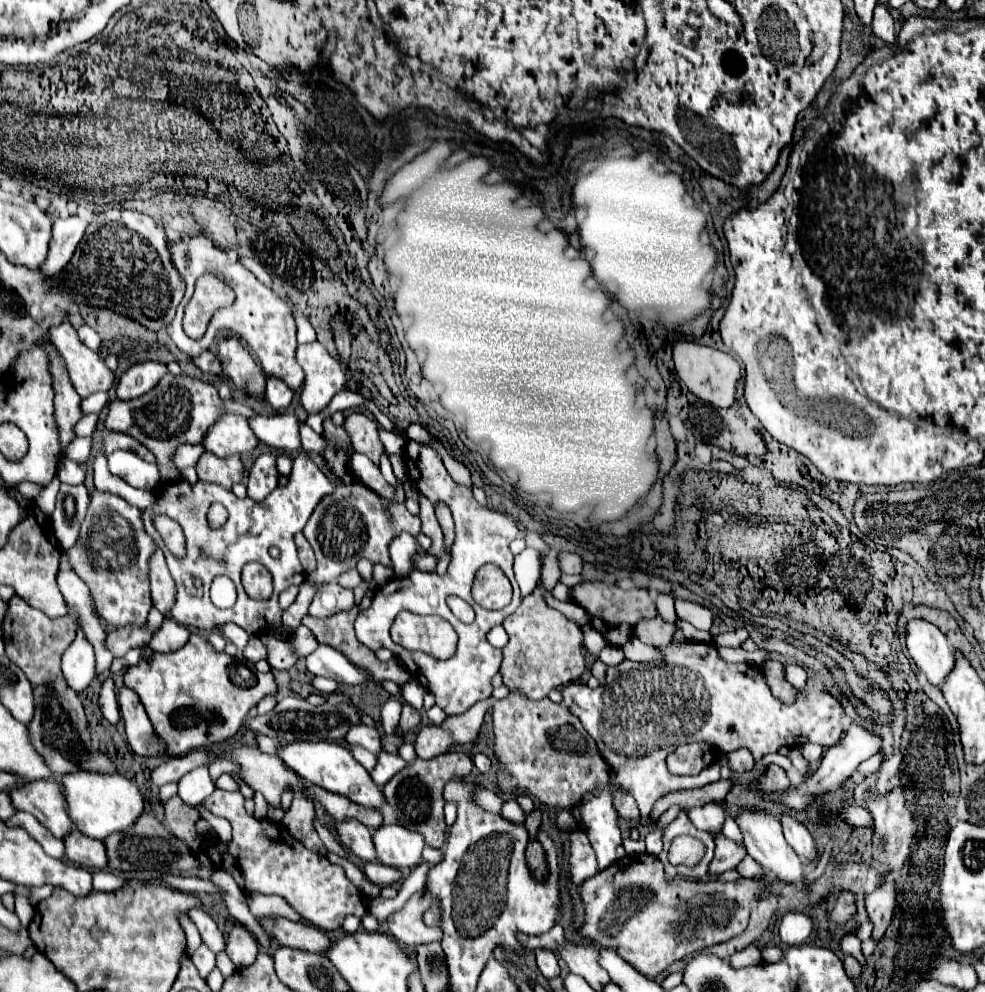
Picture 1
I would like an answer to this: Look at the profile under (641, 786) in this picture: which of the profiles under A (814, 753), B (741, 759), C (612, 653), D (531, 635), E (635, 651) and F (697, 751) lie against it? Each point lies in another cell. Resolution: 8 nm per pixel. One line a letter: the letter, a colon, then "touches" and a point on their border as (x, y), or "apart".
A: touches (811, 742)
B: touches (748, 750)
C: touches (617, 664)
D: touches (567, 684)
E: touches (646, 662)
F: touches (690, 743)

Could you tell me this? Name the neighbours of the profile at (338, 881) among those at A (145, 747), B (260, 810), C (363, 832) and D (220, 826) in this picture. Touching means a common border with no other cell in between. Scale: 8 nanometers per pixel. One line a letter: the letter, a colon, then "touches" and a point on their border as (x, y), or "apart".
A: apart
B: touches (259, 818)
C: apart
D: touches (226, 820)

